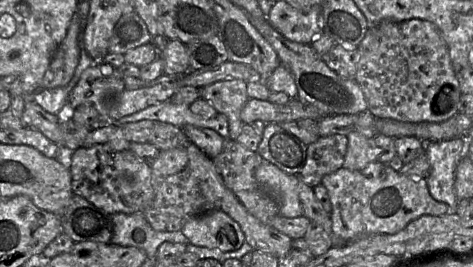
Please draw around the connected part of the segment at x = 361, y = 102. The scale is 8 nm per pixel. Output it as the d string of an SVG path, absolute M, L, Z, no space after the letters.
M249 17L251 24L277 52L279 59L291 72L296 87L297 98L318 108L324 115L353 115L368 110L361 88L355 79L346 79L331 70L309 44L286 39L267 20Z

